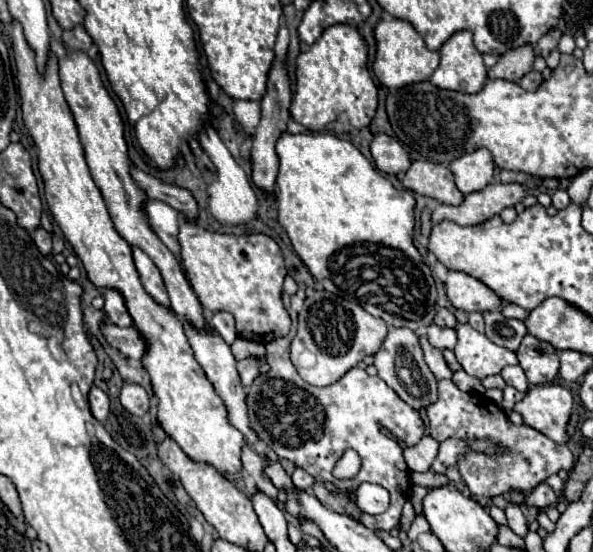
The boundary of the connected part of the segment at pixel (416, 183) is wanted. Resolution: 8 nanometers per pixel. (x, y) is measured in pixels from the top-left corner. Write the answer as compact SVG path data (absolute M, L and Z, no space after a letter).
M413 161L407 173L401 179L401 185L419 195L427 195L437 199L439 203L459 205L463 201L463 193L457 189L453 181L453 173L449 167L431 161Z

